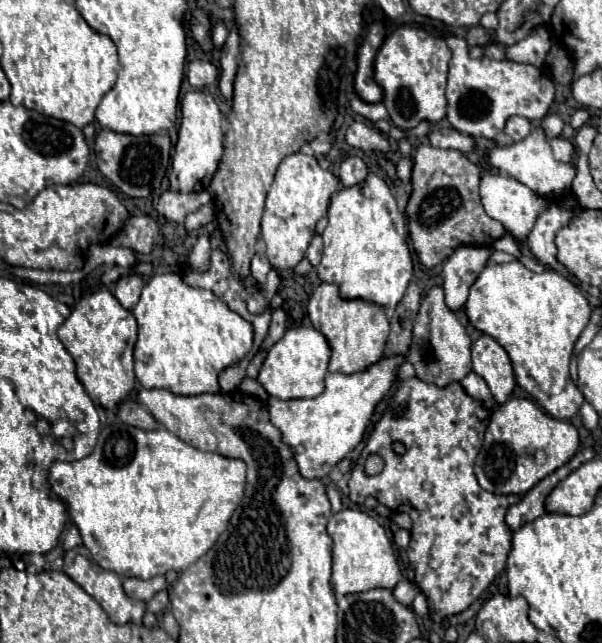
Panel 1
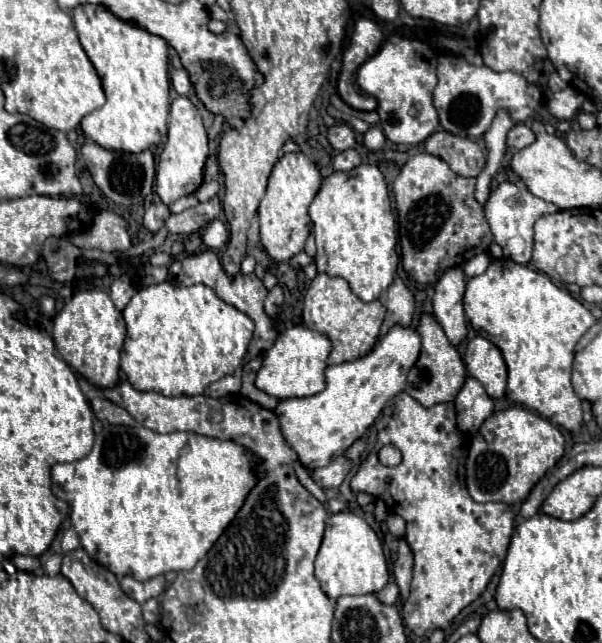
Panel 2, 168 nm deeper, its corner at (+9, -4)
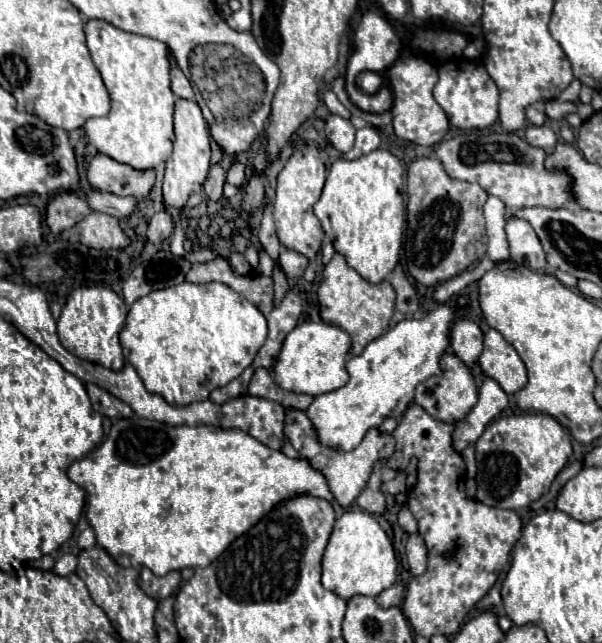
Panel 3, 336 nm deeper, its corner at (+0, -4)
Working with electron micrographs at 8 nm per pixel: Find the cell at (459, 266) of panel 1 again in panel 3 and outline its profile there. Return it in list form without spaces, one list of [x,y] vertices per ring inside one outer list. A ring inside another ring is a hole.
[[[464,318],[462,322],[454,322],[450,330],[450,346],[452,352],[466,364],[472,366],[482,350],[482,330],[476,322]]]

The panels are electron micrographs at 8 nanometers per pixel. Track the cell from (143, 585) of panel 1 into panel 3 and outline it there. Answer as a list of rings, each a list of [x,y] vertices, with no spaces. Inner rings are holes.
[[[142,568],[140,572],[140,580],[138,586],[144,590],[144,594],[148,594],[154,600],[162,600],[168,598],[176,592],[176,588],[180,586],[180,572],[170,572],[162,578],[154,576],[148,568]]]

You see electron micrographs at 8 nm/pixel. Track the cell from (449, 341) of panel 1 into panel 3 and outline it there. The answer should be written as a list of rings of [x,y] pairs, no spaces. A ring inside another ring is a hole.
[[[448,352],[442,354],[440,368],[442,368],[440,376],[428,378],[426,382],[422,382],[416,388],[414,402],[420,404],[420,406],[424,406],[424,410],[428,410],[428,414],[432,414],[434,418],[440,418],[442,422],[458,422],[476,404],[478,388],[476,388],[476,382],[474,382],[474,376],[472,376],[470,368],[458,356],[448,354]]]

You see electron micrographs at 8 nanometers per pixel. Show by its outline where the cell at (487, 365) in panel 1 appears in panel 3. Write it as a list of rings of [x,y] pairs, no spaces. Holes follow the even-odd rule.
[[[496,330],[484,334],[484,350],[478,362],[484,374],[496,380],[506,394],[514,394],[526,386],[524,362]]]

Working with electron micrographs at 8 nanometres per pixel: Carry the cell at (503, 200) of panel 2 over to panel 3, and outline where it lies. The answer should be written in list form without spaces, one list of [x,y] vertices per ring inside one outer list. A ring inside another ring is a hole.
[[[510,216],[506,220],[504,228],[506,228],[508,242],[510,242],[510,258],[514,262],[520,262],[520,264],[528,266],[530,270],[532,268],[544,270],[546,256],[544,256],[542,244],[540,244],[534,228],[518,216]]]

